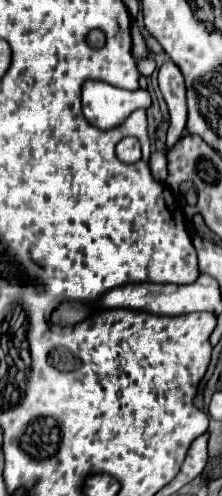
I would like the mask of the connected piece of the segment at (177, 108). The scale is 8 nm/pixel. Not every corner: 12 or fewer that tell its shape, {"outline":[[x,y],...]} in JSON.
{"outline":[[172,60],[160,66],[158,84],[170,110],[166,146],[186,126],[184,76]]}

